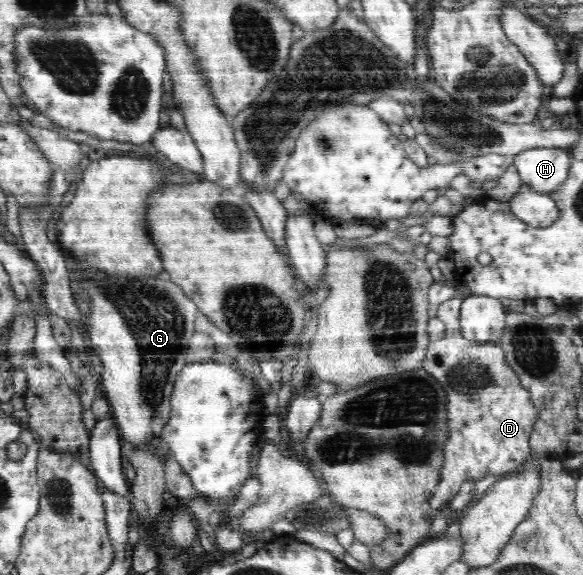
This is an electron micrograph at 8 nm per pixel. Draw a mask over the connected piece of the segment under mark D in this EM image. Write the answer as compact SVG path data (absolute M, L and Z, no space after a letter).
M454 282L452 285L452 288L455 288L457 293L455 296L452 296L450 299L444 301L442 304L440 304L438 312L437 312L437 318L439 320L442 320L444 322L446 332L445 335L437 341L431 341L427 348L426 358L422 364L422 368L429 372L439 383L440 386L443 386L446 400L447 402L447 441L444 443L443 449L444 449L444 465L442 465L442 470L440 473L440 480L438 481L438 484L436 485L435 491L432 493L432 496L430 498L430 506L434 508L434 510L443 507L447 503L449 503L454 497L455 494L458 492L460 486L464 484L464 482L468 480L482 480L485 476L488 476L488 474L493 475L504 475L506 473L510 473L511 471L514 471L515 469L518 469L530 456L532 456L532 450L530 446L530 434L532 432L532 428L534 428L534 425L536 424L536 420L538 420L538 409L536 409L536 406L534 406L534 403L532 403L532 397L530 397L530 393L528 390L526 390L521 384L520 379L516 376L516 373L512 371L510 368L510 365L508 365L506 360L506 355L503 352L503 349L500 347L500 344L496 342L488 343L476 343L474 341L468 341L462 336L461 330L460 330L460 310L462 301L467 297L465 294L471 293L471 288L466 285L462 285L459 282Z

